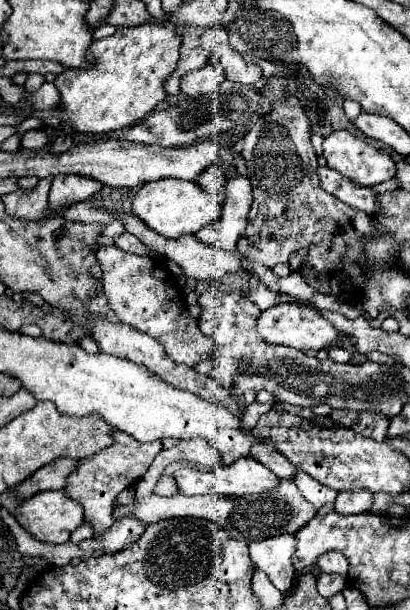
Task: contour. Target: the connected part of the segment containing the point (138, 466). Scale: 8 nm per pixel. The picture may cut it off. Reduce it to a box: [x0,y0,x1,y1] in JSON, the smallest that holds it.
[65,430,163,538]

